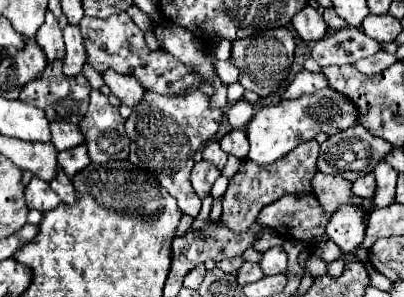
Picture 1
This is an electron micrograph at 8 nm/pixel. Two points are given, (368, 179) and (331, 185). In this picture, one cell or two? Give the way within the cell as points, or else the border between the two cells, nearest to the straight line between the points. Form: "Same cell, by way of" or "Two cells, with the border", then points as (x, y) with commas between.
Two cells, with the border (352, 181), (352, 191), (353, 194), (355, 194), (356, 197), (358, 197), (358, 199), (373, 199)

